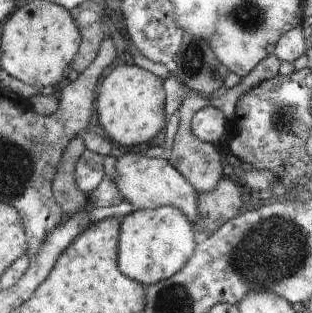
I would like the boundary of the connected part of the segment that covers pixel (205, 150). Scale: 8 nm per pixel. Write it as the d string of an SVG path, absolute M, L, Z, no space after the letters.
M187 87L183 88L185 91L185 99L183 99L182 104L179 106L179 127L175 134L173 141L173 147L171 149L171 156L168 162L185 177L189 184L195 187L195 191L200 193L209 193L211 189L215 189L215 185L219 183L219 180L224 176L225 163L223 162L223 157L219 155L217 149L211 142L201 141L193 135L191 127L191 116L192 113L199 111L202 107L205 107L207 103L206 99L200 96L200 93L193 92Z

